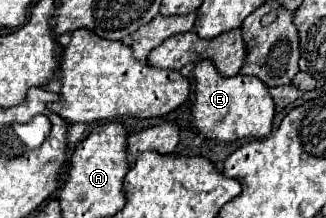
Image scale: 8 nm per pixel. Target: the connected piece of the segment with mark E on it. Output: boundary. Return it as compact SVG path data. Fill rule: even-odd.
M202 59L196 63L192 71L194 79L194 91L196 91L196 103L192 105L192 125L196 127L196 107L198 107L198 131L204 133L208 139L216 141L236 141L242 137L256 137L262 139L270 133L272 121L274 121L274 99L268 93L268 87L254 77L254 75L232 75L224 77L220 75L218 67L212 59Z

